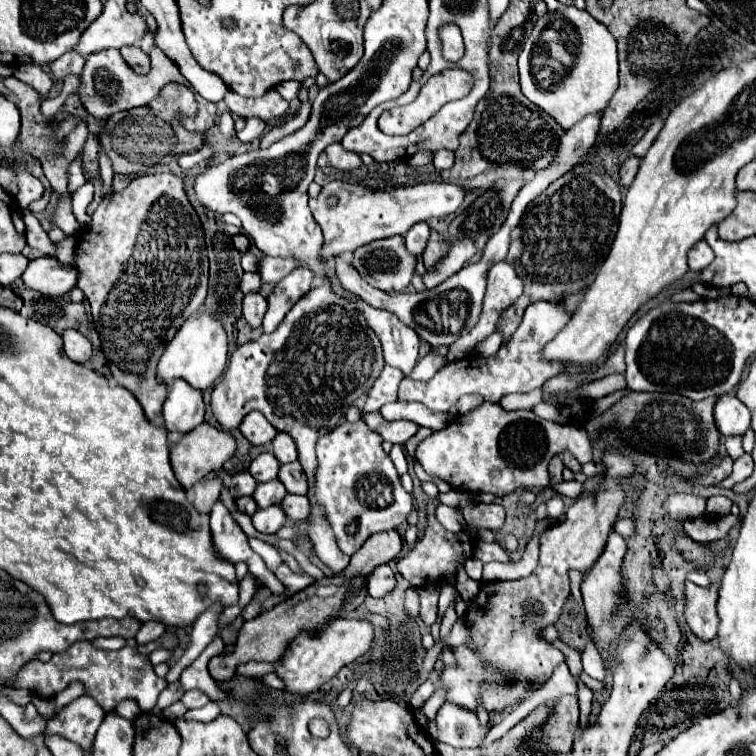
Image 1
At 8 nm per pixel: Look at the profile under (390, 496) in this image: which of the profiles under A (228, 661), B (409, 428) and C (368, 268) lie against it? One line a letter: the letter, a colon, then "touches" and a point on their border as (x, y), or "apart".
A: touches (371, 535)
B: touches (371, 429)
C: apart

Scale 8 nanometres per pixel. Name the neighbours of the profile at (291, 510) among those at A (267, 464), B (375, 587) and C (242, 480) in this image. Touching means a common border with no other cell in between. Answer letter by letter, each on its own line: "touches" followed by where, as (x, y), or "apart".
A: apart
B: apart
C: apart

